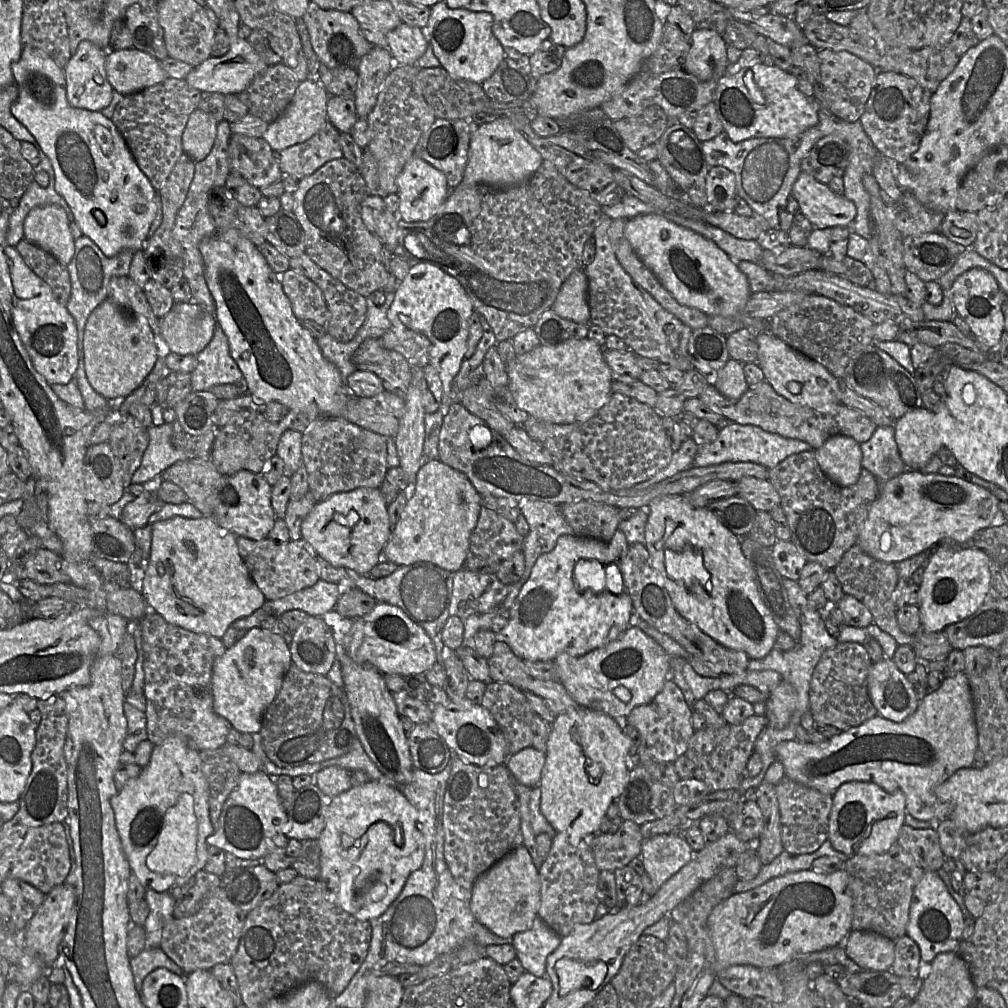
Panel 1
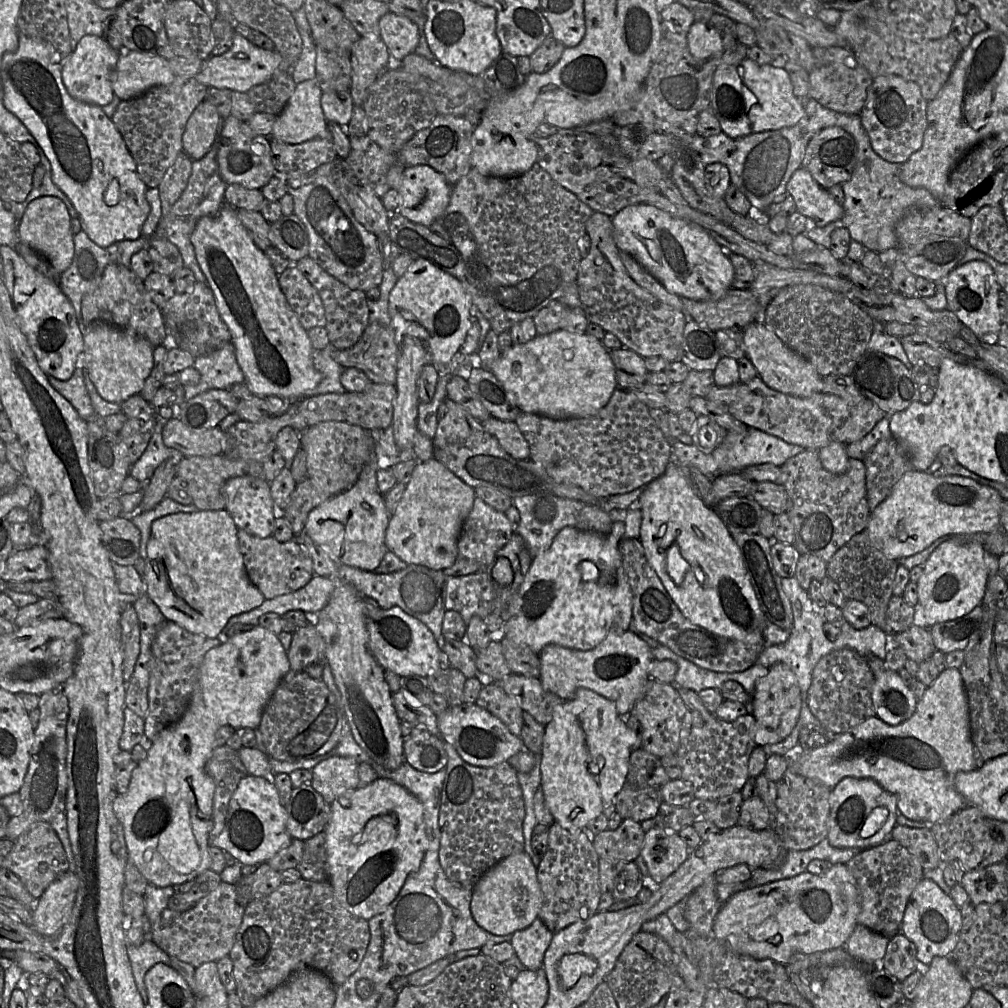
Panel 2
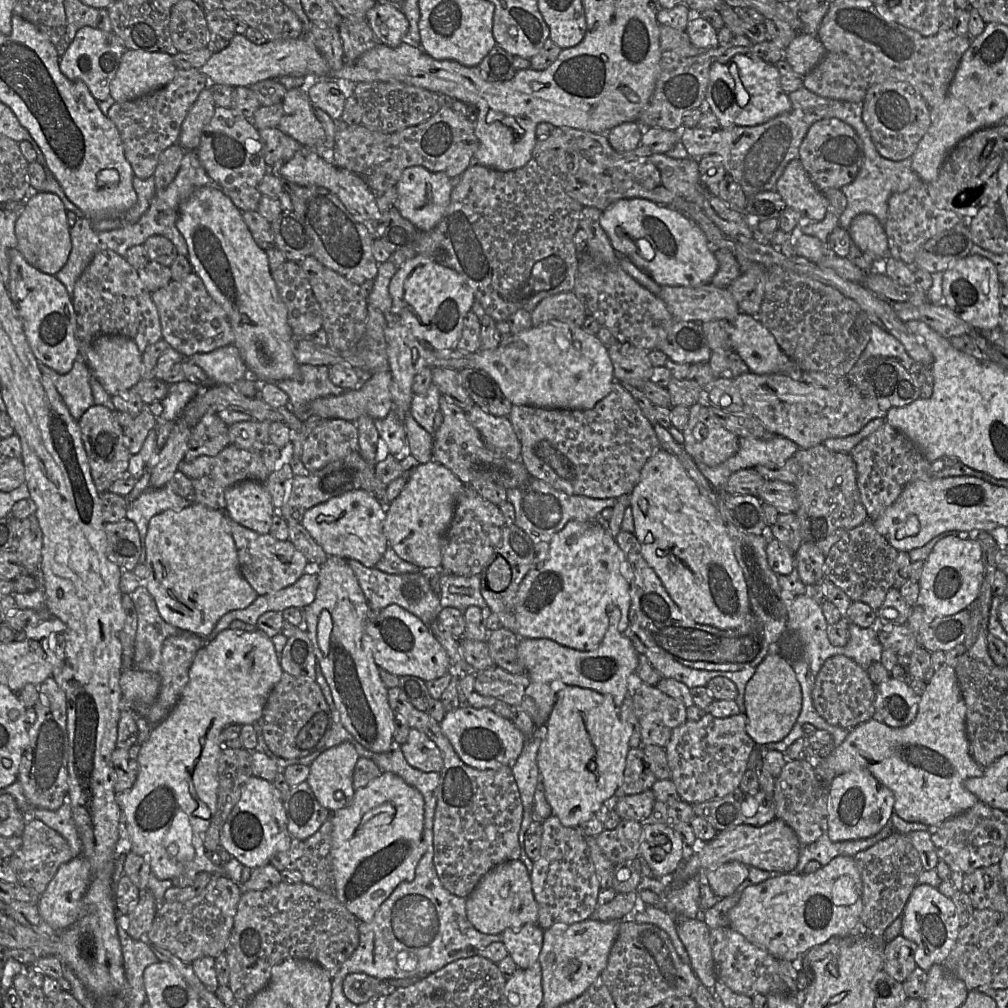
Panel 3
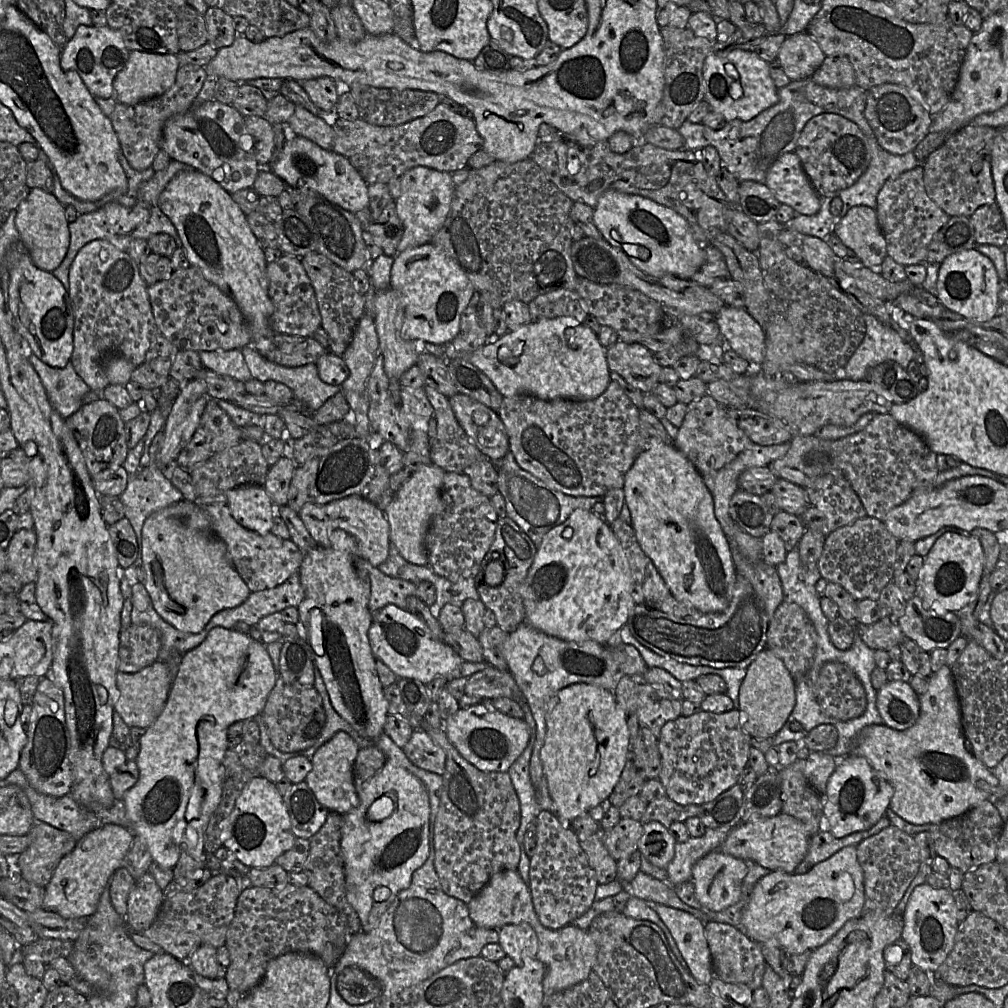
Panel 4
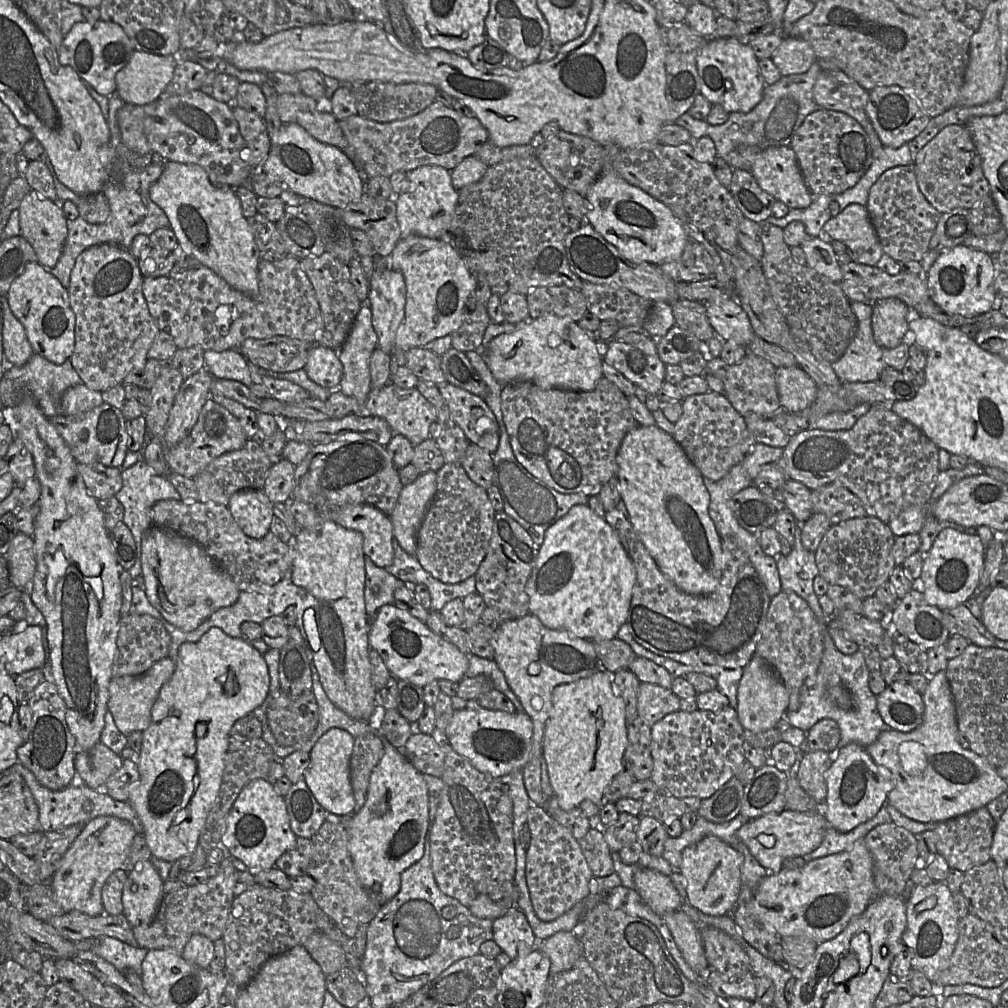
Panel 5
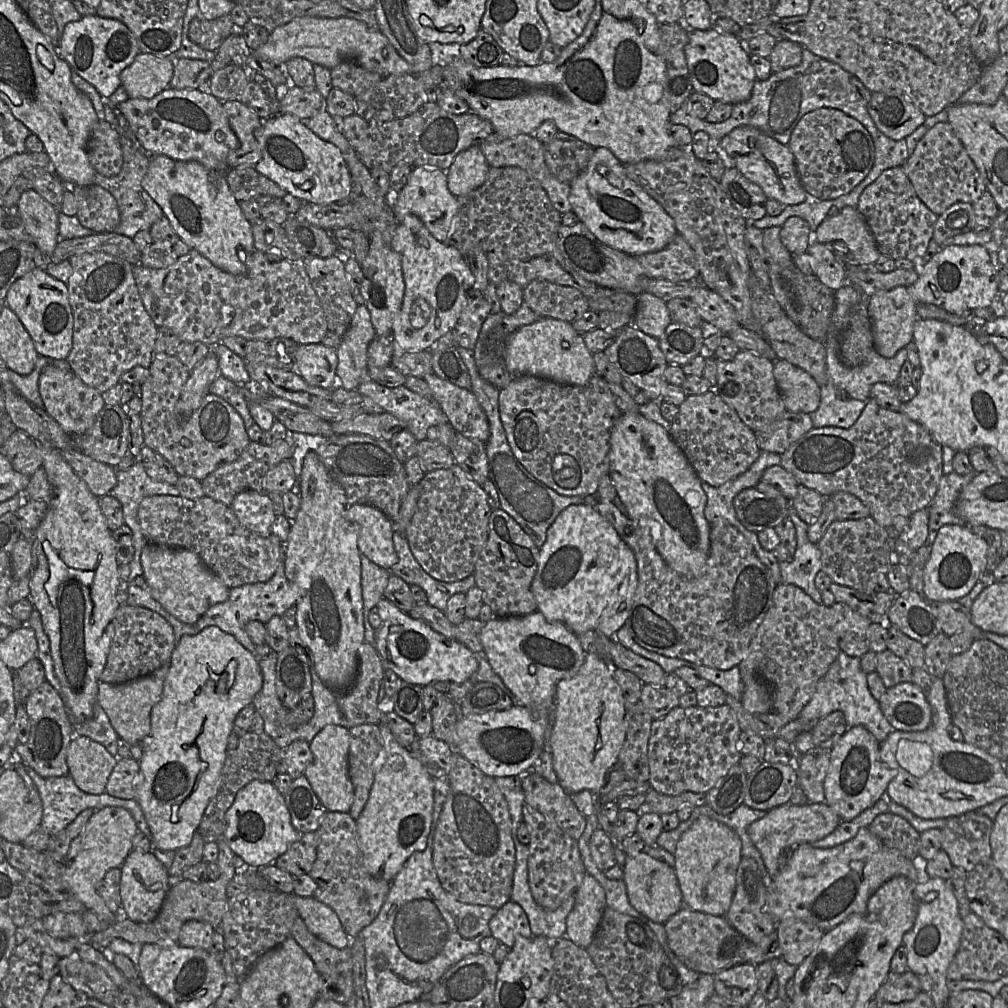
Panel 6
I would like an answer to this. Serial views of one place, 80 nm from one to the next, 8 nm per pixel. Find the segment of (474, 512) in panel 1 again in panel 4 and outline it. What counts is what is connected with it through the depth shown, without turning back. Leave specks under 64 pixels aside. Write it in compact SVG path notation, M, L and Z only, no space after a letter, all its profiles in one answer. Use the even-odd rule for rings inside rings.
M431 463L411 473L410 478L395 493L384 511L390 525L390 541L395 544L401 556L416 565L428 565L425 536L432 518L444 510L441 497L445 470Z

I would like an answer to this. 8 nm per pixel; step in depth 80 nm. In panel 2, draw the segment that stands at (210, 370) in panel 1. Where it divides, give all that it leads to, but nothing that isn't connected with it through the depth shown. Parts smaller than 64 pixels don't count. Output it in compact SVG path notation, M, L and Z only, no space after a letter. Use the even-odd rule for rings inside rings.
M232 342L196 357L193 367L199 371L201 378L196 385L184 386L185 401L210 389L228 389L233 384L245 382Z

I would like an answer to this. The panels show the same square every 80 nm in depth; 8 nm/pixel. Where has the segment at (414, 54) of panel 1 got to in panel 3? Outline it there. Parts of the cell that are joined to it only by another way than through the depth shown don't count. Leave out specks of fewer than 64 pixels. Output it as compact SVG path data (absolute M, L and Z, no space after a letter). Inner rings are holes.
M376 3L366 15L378 42L389 47L398 47L408 34L409 22L403 12L391 5Z

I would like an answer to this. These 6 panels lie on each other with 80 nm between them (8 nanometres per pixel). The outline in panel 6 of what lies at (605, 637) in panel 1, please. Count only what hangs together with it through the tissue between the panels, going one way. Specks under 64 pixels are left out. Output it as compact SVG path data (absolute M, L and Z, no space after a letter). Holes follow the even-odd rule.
M587 504L570 505L564 509L552 523L547 531L546 541L540 548L538 569L531 585L531 591L537 602L538 611L550 622L560 622L575 634L594 630L614 639L615 633L627 621L638 585L637 562L631 548L621 539L614 527L592 506Z

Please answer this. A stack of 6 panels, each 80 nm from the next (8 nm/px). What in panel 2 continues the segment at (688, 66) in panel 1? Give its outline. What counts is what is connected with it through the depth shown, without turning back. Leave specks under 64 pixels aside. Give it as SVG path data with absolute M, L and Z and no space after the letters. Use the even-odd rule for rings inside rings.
M694 21L687 34L691 55L707 60L724 51L722 35L709 22Z

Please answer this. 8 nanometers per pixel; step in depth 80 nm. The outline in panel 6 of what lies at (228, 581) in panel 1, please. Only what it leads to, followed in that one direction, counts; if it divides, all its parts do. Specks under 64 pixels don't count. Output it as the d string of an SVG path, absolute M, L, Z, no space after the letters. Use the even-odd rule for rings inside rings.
M146 543L141 554L143 577L151 596L172 616L186 624L194 624L213 605L228 599L228 588L211 572L197 554Z

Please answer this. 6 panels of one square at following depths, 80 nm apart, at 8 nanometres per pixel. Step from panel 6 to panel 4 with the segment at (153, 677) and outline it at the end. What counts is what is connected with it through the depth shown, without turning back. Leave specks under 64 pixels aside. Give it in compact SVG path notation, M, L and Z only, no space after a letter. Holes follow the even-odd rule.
M155 661L136 673L117 672L116 685L119 698L114 706L115 712L129 727L146 729L161 714L172 685L172 678L167 663Z

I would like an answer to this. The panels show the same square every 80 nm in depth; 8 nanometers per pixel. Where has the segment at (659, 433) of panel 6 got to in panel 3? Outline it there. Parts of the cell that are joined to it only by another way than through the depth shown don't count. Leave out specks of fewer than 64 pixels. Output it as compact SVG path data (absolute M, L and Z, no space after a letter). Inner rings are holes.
M662 448L657 451L644 465L629 498L634 534L641 546L642 555L676 605L699 624L722 630L739 627L751 613L743 570L736 559L733 542L718 510L701 494L696 482L688 475L679 459Z

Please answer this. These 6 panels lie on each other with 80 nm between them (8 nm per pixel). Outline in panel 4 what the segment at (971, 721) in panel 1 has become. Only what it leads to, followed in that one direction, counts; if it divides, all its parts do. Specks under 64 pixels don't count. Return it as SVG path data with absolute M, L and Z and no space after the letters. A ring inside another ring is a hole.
M943 665L928 678L928 689L920 696L920 713L913 726L896 730L885 724L862 729L851 753L863 756L894 789L890 808L905 821L936 824L960 816L990 794L977 786L979 780L998 785L992 770L964 746L960 703L951 667Z

